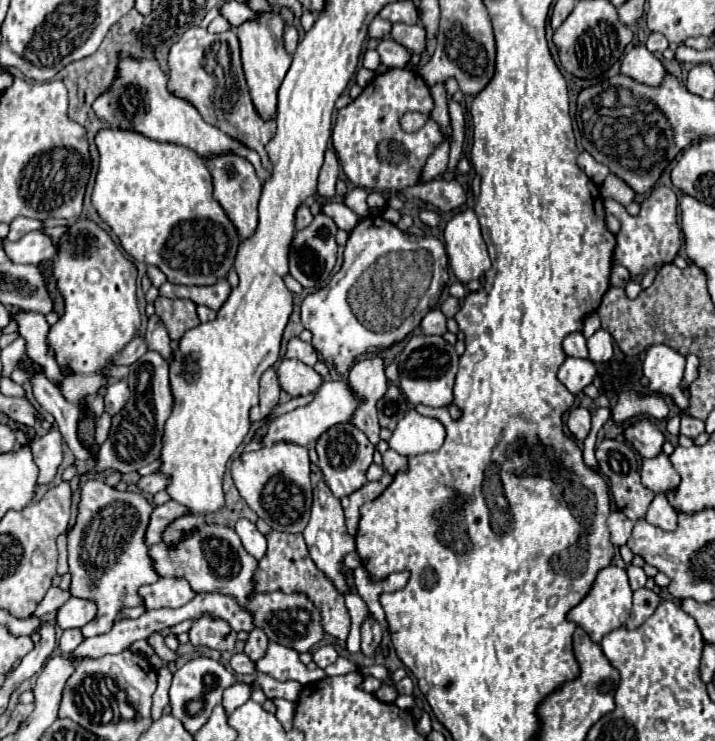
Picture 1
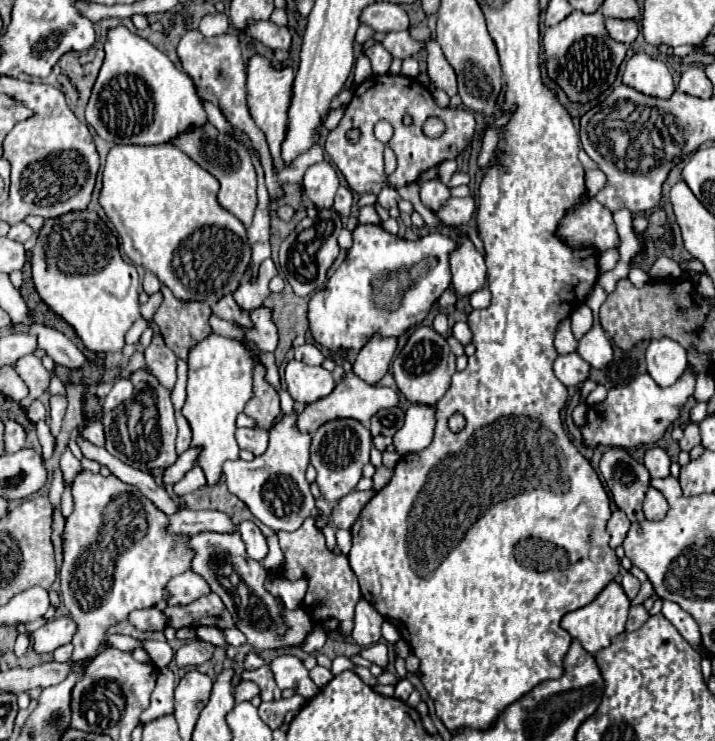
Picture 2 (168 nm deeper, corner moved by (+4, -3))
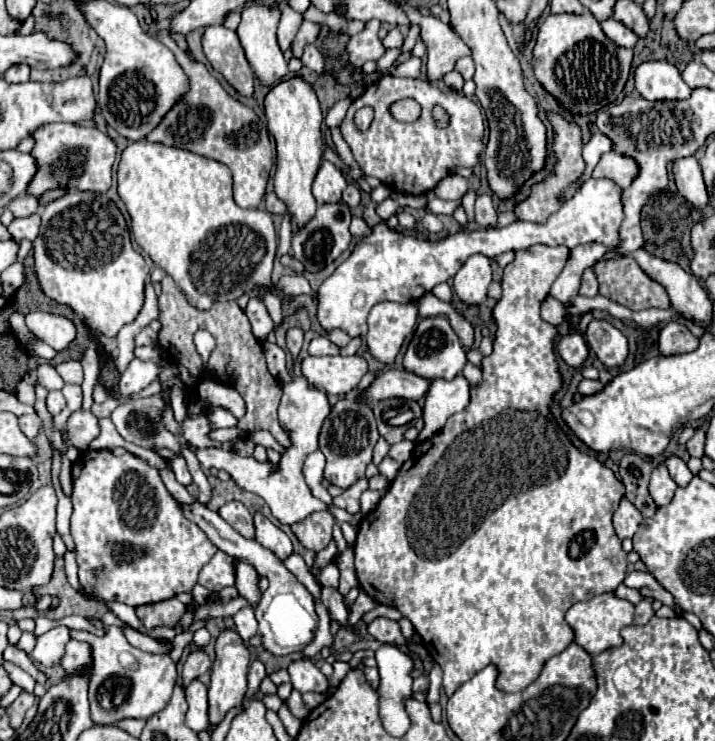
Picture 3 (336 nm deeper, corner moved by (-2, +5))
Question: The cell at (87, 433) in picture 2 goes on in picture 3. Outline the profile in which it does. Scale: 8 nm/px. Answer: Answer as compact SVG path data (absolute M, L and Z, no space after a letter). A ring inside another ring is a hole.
M77 411L71 413L69 421L67 421L67 441L69 445L77 447L77 449L87 449L89 443L99 435L99 425L97 425L97 417L91 411Z

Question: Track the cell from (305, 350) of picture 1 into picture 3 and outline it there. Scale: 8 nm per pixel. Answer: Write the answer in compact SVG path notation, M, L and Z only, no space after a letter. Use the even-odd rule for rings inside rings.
M321 335L311 341L309 355L339 355L339 347L335 343L331 343L325 335Z

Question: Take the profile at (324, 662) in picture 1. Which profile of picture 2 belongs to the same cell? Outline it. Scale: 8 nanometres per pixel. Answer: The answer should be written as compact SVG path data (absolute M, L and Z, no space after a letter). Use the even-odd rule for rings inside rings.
M315 665L311 671L311 681L317 685L317 687L325 687L325 683L329 683L329 679L333 679L333 673L321 665Z

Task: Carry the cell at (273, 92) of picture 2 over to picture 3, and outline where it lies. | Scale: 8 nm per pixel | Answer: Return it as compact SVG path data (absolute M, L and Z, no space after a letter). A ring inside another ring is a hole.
M293 77L275 85L265 97L265 115L267 129L275 135L277 143L277 173L275 173L275 193L285 203L287 213L291 215L297 229L305 227L315 217L315 197L311 193L313 179L323 161L323 141L321 141L321 123L323 115L319 101L311 85L301 77Z

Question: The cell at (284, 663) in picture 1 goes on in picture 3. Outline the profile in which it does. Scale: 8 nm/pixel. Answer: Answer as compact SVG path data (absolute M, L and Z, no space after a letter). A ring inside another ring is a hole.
M297 659L289 665L289 675L291 675L291 685L293 689L307 693L327 693L329 681L327 677L319 671L319 667L311 659Z

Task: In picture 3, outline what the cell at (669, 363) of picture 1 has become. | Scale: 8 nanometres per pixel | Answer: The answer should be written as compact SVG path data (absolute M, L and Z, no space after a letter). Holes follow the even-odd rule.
M671 321L661 329L661 335L659 335L661 355L689 353L689 351L695 351L697 347L699 347L699 337L695 337L687 325Z

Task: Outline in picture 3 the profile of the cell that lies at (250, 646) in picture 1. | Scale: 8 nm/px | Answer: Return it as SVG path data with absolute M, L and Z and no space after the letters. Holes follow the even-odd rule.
M259 659L253 661L253 663L251 663L251 669L249 669L249 689L247 689L247 693L245 693L245 701L249 701L249 699L255 697L255 693L259 691L261 681L263 681L265 677L267 677L267 673L265 673L263 663L261 663Z

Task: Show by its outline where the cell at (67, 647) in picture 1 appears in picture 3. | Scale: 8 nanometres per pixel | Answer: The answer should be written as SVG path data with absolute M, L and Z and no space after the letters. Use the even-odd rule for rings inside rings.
M71 639L67 643L65 657L61 659L61 667L67 675L79 675L91 671L91 645Z

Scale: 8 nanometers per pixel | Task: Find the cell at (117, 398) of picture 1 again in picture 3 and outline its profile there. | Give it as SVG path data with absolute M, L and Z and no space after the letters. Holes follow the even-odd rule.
M133 359L119 381L121 395L131 395L145 389L151 381L159 377L159 365L155 361L141 361Z

